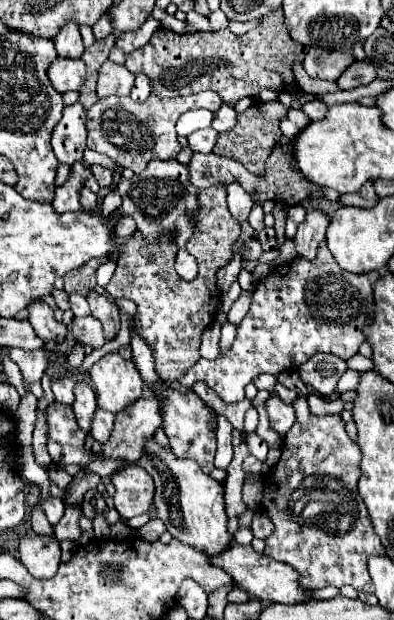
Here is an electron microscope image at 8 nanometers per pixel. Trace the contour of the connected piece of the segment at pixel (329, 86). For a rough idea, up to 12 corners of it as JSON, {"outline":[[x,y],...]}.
{"outline":[[301,63],[293,73],[305,93],[325,94],[339,91],[336,82],[313,79]]}

